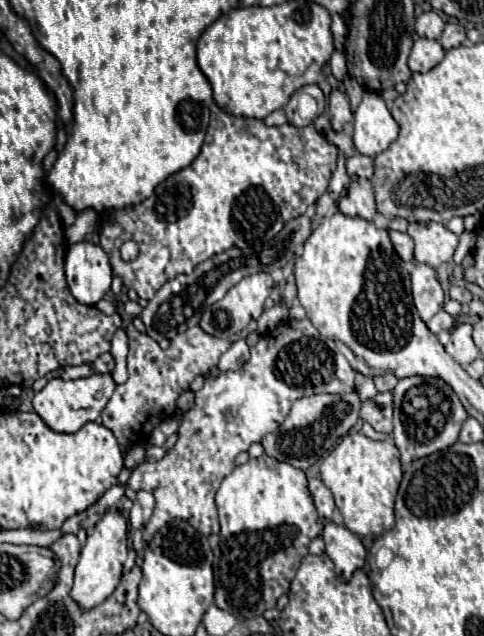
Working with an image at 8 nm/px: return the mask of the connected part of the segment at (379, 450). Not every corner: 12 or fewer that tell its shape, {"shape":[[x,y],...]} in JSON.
{"shape":[[346,435],[320,465],[344,525],[395,525],[392,441]]}

